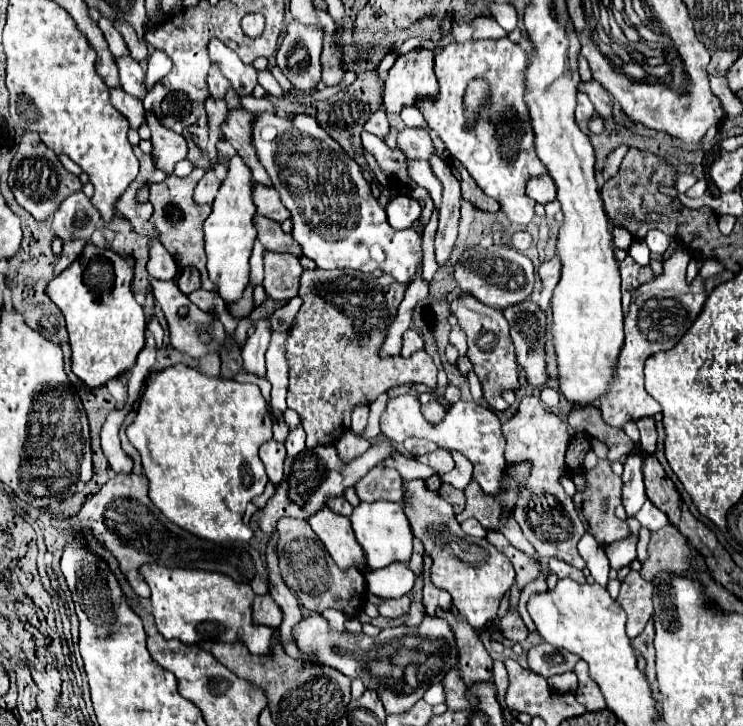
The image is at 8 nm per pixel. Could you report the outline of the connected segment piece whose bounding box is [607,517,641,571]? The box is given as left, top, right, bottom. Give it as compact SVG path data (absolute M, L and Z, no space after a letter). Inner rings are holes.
M627 517L627 523L629 523L629 529L631 529L631 535L623 541L615 541L611 545L607 545L607 557L611 561L611 569L619 571L621 567L627 567L633 559L637 559L637 553L635 553L635 545L637 545L637 533L639 533L639 523L635 517Z

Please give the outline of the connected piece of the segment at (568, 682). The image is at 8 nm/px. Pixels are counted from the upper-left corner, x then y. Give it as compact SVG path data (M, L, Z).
M561 673L561 675L553 675L549 677L549 685L553 691L559 691L559 693L567 693L567 691L575 691L577 687L577 679L571 673Z

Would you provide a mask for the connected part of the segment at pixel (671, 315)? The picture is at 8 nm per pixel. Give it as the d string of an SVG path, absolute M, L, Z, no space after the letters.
M677 247L677 251L663 261L663 275L637 287L631 299L631 311L625 319L625 345L617 359L615 377L611 389L599 399L599 409L609 425L623 427L629 421L655 417L657 413L661 413L661 405L643 387L643 365L653 353L671 349L687 333L687 329L701 313L701 307L705 305L707 291L703 287L703 279L697 277L691 285L687 285L685 281L687 263L689 251Z

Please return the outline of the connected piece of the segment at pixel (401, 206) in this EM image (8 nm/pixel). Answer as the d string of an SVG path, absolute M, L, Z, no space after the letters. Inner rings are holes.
M393 197L387 205L389 225L393 229L409 229L421 215L421 205L411 197Z

